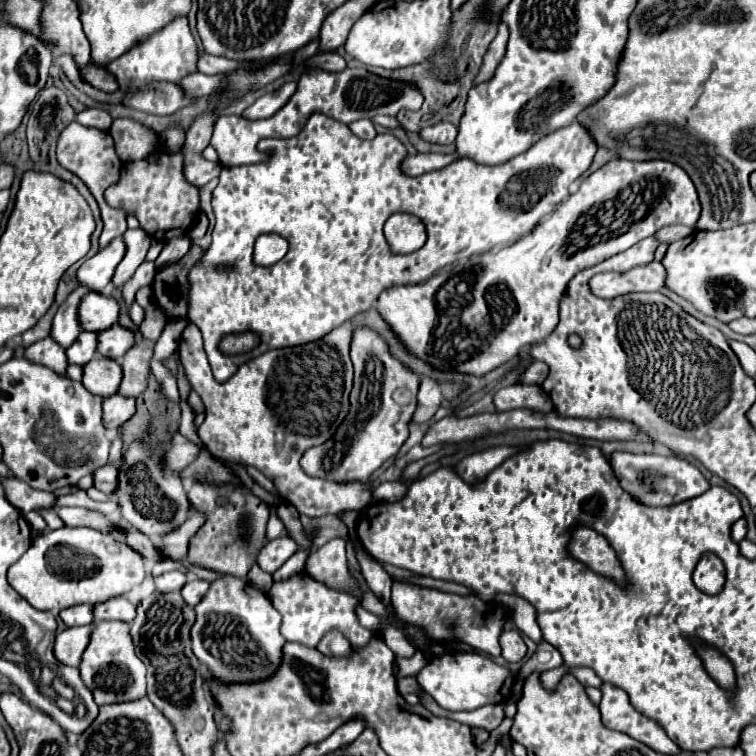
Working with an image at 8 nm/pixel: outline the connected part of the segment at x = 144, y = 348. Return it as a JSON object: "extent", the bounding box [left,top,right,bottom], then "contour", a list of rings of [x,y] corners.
{"extent":[119,338,155,396],"contour":[[[141,338],[121,360],[123,382],[119,386],[119,394],[123,396],[139,396],[145,392],[149,376],[151,376],[151,356],[155,342]]]}

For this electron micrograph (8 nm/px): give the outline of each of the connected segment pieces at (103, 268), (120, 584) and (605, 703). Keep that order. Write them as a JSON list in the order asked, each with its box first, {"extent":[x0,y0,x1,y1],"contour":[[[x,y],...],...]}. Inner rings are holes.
[{"extent":[77,238,125,292],"contour":[[[115,238],[109,246],[101,248],[93,258],[85,260],[77,272],[81,284],[87,284],[91,290],[101,292],[113,278],[117,264],[125,256],[125,242],[123,238]]]},{"extent":[7,528,145,610],"contour":[[[93,528],[49,530],[37,536],[25,556],[15,562],[7,580],[11,588],[39,610],[65,610],[77,604],[99,604],[115,596],[127,594],[145,578],[143,556],[127,544],[119,544],[111,534]]]},{"extent":[599,684,681,754],"contour":[[[601,684],[599,690],[603,692],[599,710],[605,728],[623,732],[661,754],[681,752],[679,748],[675,748],[675,742],[663,732],[663,728],[655,720],[645,718],[631,706],[625,690],[615,684]]]}]

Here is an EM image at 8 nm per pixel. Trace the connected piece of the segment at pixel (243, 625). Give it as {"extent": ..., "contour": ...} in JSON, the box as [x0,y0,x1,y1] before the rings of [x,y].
{"extent":[191,576,287,684],"contour":[[[223,576],[219,580],[211,582],[207,596],[195,606],[195,612],[197,612],[197,622],[193,624],[191,640],[193,640],[195,656],[199,658],[203,668],[207,668],[207,672],[211,674],[211,676],[205,676],[205,684],[209,682],[209,678],[213,678],[221,684],[263,682],[275,674],[275,670],[279,668],[279,664],[283,660],[283,646],[287,640],[279,632],[281,616],[271,606],[269,598],[263,592],[259,592],[257,588],[253,588],[251,584],[247,584],[241,578]]]}

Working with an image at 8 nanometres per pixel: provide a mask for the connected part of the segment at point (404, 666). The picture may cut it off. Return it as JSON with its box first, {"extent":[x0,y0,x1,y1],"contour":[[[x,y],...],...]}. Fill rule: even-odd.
{"extent":[395,650,427,678],"contour":[[[416,650],[411,658],[396,660],[395,674],[397,678],[415,676],[427,663],[426,656],[421,650]]]}

